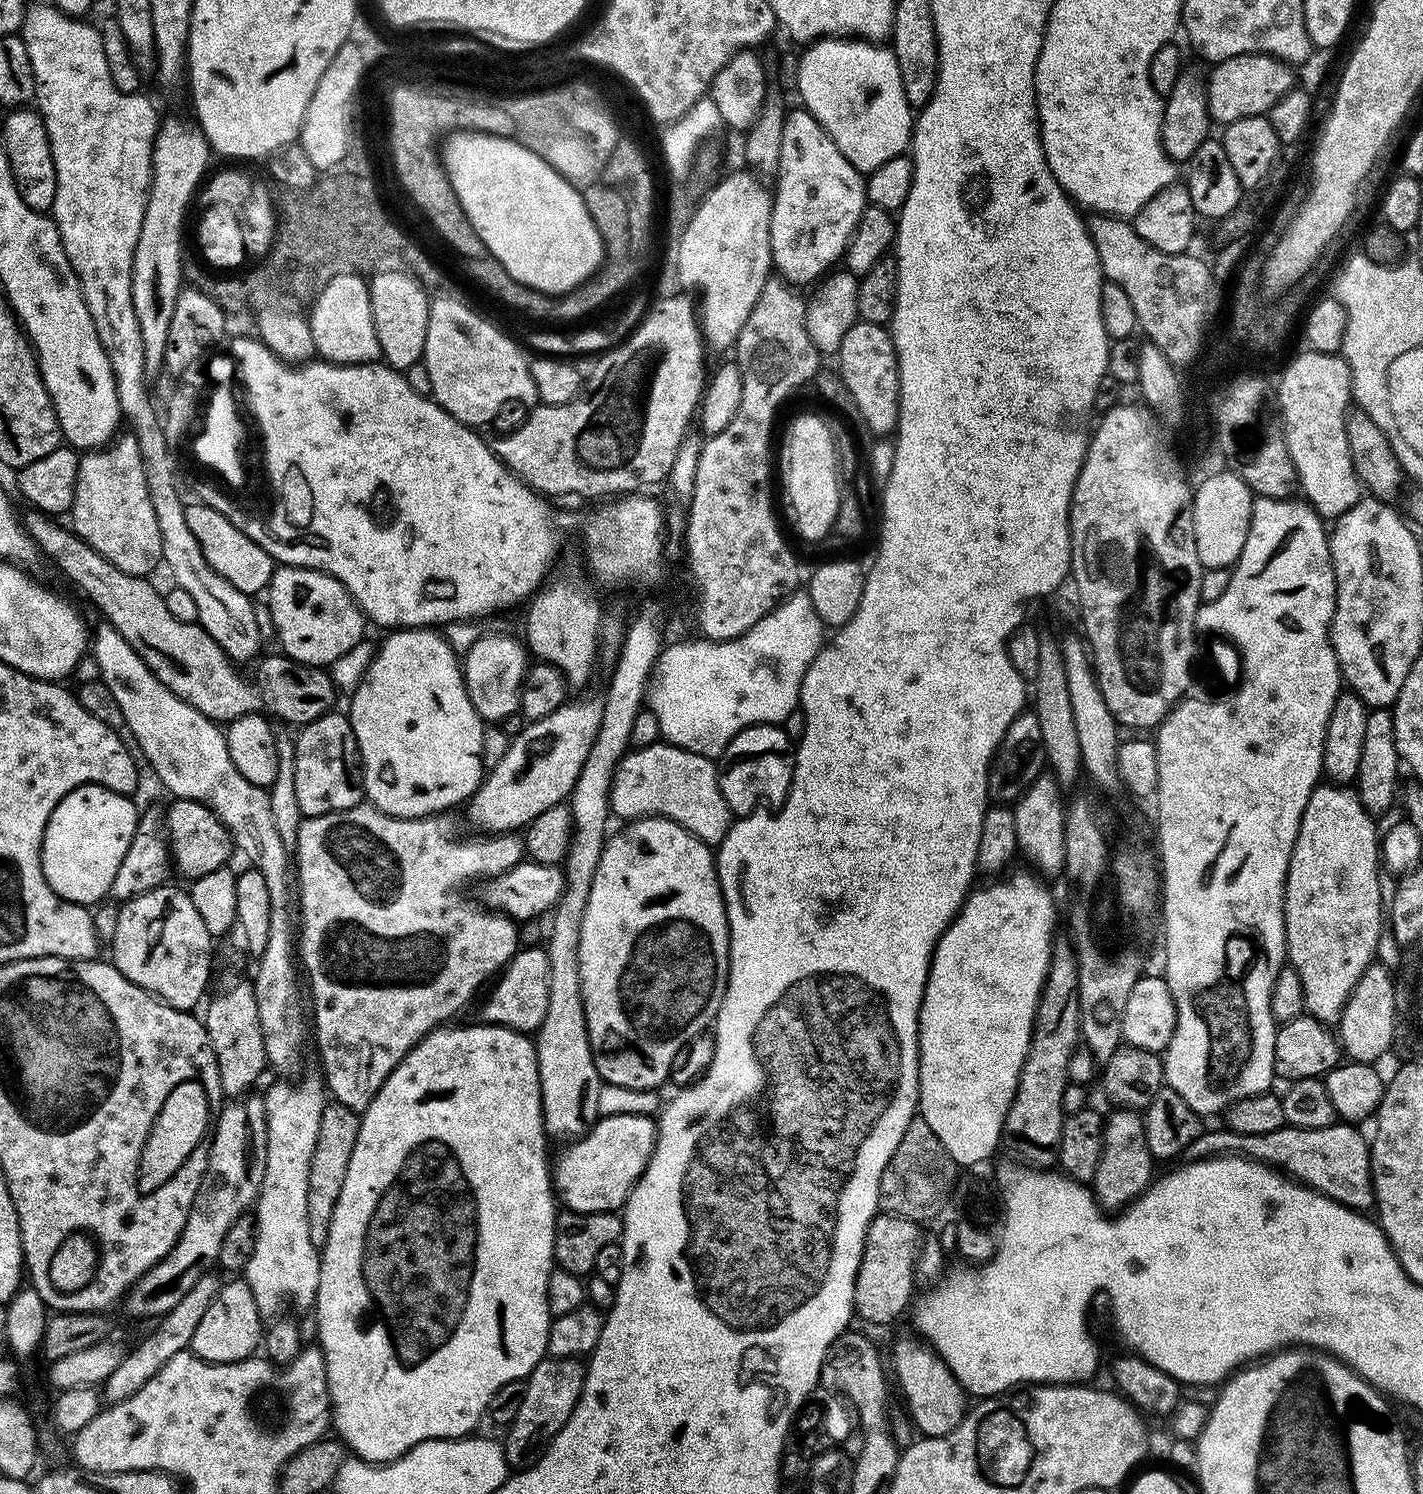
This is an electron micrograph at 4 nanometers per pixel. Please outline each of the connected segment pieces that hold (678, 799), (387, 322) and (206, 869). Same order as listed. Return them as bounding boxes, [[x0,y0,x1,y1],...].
[[609,742,734,850],[368,270,430,370],[162,800,234,881]]

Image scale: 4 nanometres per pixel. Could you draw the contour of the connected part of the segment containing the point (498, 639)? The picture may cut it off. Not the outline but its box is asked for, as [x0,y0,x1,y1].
[462,634,530,722]

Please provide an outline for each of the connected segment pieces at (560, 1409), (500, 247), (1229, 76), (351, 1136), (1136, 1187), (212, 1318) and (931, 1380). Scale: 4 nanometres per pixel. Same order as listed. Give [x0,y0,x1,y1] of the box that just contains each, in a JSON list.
[[502,1355,585,1469],[442,131,606,298],[1206,52,1294,126],[307,1103,360,1248],[1092,1109,1154,1212],[190,1278,266,1364],[890,1334,970,1437]]

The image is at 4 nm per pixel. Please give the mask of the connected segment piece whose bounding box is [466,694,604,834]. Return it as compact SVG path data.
M603 695L584 696L581 700L572 698L554 710L554 714L546 714L546 718L525 723L525 728L512 736L512 745L506 750L502 762L490 769L476 793L467 801L469 822L481 828L479 831L484 834L512 834L528 826L543 811L565 803L571 797L574 782L590 754L590 746L594 746L598 738L603 709Z

